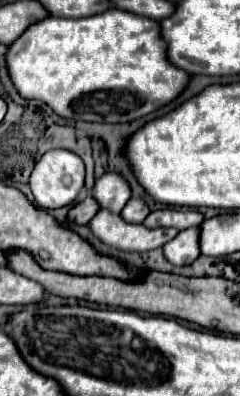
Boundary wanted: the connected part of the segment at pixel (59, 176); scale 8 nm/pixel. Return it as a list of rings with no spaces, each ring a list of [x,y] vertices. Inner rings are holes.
[[[69,150],[45,152],[31,172],[31,192],[35,202],[45,208],[69,206],[83,188],[85,166],[81,158]]]

